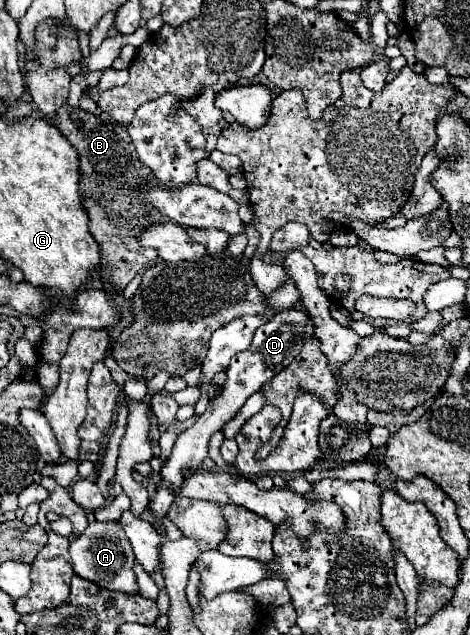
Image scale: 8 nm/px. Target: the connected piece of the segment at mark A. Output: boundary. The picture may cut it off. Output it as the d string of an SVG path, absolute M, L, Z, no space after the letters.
M108 522L108 524L88 524L88 528L70 544L70 556L74 564L74 572L80 574L82 578L88 578L102 588L116 590L116 592L126 592L126 594L136 594L136 576L132 572L134 564L134 552L124 536L124 530L120 528L118 522Z

